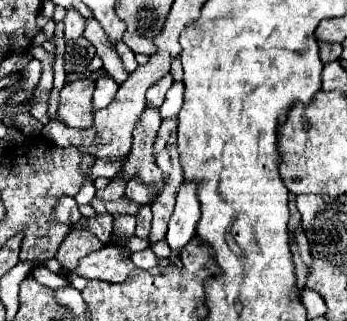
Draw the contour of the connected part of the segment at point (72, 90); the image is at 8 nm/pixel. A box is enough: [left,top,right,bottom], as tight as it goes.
[59,78,95,128]

